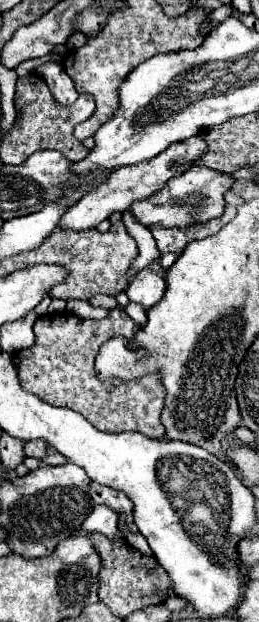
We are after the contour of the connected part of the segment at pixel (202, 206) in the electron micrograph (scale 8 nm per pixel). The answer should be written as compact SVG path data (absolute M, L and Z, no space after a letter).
M191 166L181 176L175 176L165 184L165 188L157 190L157 194L147 196L145 200L137 200L131 206L131 214L147 228L163 226L163 228L187 228L193 224L205 224L213 218L219 218L225 210L223 194L231 188L231 176L209 170L205 166Z

